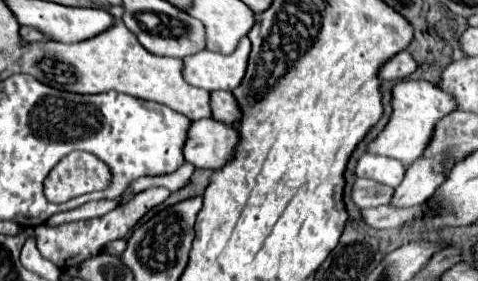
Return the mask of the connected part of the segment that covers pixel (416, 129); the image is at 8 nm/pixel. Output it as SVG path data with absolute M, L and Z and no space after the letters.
M398 81L392 87L392 115L390 121L386 123L386 127L378 133L378 137L368 145L368 153L378 153L378 155L386 155L392 159L402 161L404 167L410 167L410 163L414 163L414 159L418 159L430 137L432 137L432 129L434 125L448 113L452 113L456 107L454 99L440 91L438 85L434 83L426 83L426 81Z

